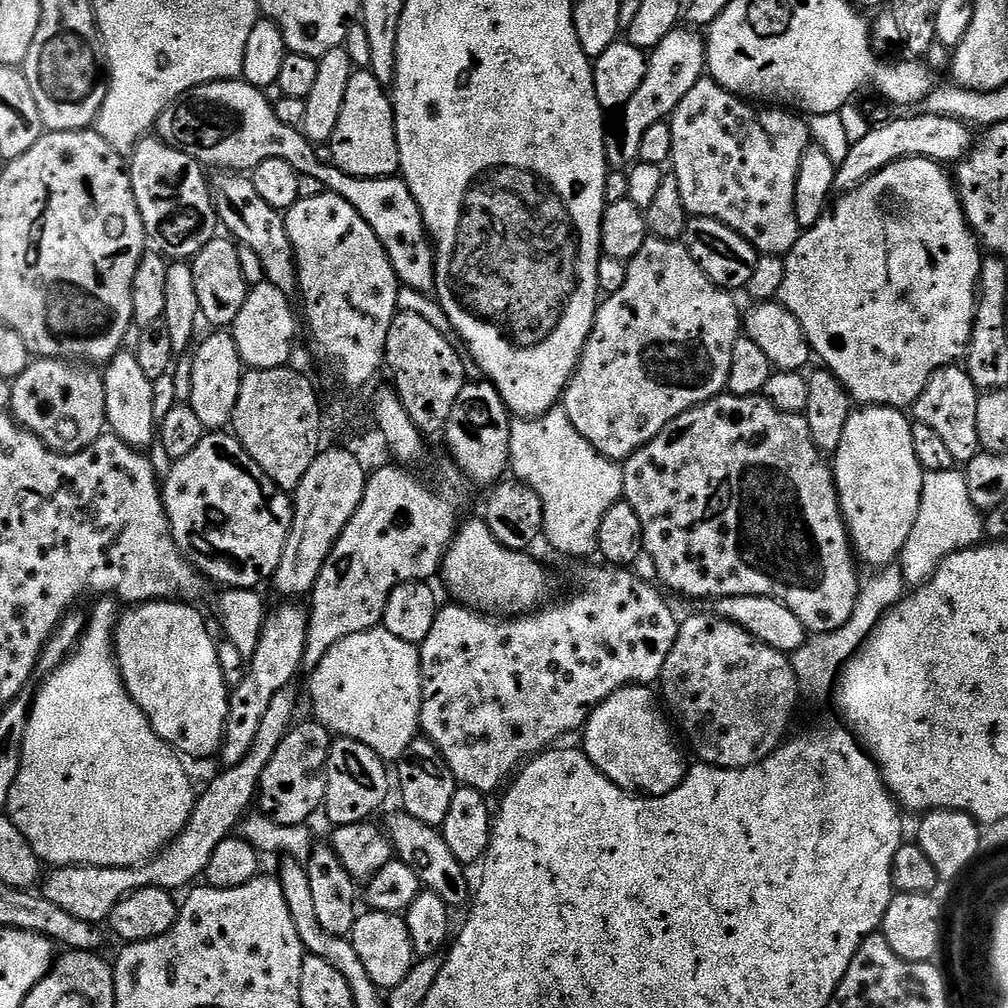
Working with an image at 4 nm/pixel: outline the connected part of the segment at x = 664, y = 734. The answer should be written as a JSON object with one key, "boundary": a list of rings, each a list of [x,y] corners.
{"boundary":[[[642,684],[619,688],[593,708],[582,729],[582,751],[589,762],[610,782],[645,798],[670,794],[686,775],[684,756],[676,745],[677,733],[664,721],[657,693],[655,696],[652,691]]]}

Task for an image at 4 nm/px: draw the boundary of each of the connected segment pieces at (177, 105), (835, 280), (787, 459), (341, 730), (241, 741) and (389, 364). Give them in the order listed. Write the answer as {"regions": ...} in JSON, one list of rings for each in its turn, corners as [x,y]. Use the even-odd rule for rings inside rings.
{"regions":[[[[243,78],[239,80],[219,80],[192,88],[185,96],[180,96],[167,108],[156,120],[155,131],[159,139],[164,143],[180,148],[186,154],[199,160],[201,165],[212,170],[227,170],[241,174],[251,173],[262,162],[270,158],[282,158],[294,166],[294,170],[300,175],[312,175],[322,182],[324,189],[335,192],[336,195],[346,198],[358,214],[372,227],[374,234],[382,242],[386,254],[396,271],[396,278],[405,288],[413,288],[422,293],[431,293],[436,287],[436,253],[434,245],[428,235],[428,229],[424,226],[422,210],[410,190],[410,186],[396,176],[379,176],[378,178],[362,178],[354,174],[346,174],[331,162],[323,164],[320,161],[317,145],[305,138],[300,128],[286,126],[278,118],[273,101],[267,100],[265,93],[252,84],[247,84]]],[[[925,156],[899,160],[878,170],[857,188],[843,193],[839,197],[840,201],[837,199],[813,228],[801,231],[796,245],[783,257],[784,277],[778,297],[779,303],[783,304],[786,310],[790,310],[794,318],[798,318],[809,348],[817,357],[821,356],[824,359],[823,367],[840,379],[848,389],[848,395],[857,405],[911,409],[939,368],[944,368],[947,364],[956,364],[967,357],[968,343],[972,340],[972,327],[976,321],[982,245],[964,216],[964,207],[960,205],[960,195],[956,192],[953,177],[944,172],[947,171],[941,165]]],[[[721,394],[708,400],[705,404],[701,404],[698,408],[692,408],[689,412],[684,412],[678,418],[674,418],[674,422],[670,422],[661,432],[652,439],[646,446],[642,446],[633,456],[623,461],[624,470],[624,495],[623,499],[630,505],[634,506],[634,514],[638,514],[638,522],[642,522],[642,534],[644,535],[644,551],[647,559],[652,559],[652,564],[656,567],[656,576],[669,588],[672,592],[681,592],[684,596],[693,596],[696,600],[704,600],[707,596],[711,598],[719,598],[721,596],[765,596],[766,598],[774,598],[781,600],[790,610],[794,610],[794,614],[798,618],[798,622],[802,622],[809,633],[819,634],[822,632],[833,632],[846,624],[854,614],[854,606],[860,597],[862,587],[862,579],[856,573],[857,557],[854,555],[854,549],[848,534],[848,525],[844,522],[844,513],[840,511],[840,495],[836,493],[836,478],[834,468],[831,463],[826,461],[825,453],[820,451],[818,445],[814,442],[814,438],[810,434],[810,426],[808,420],[802,414],[790,414],[778,410],[778,406],[774,406],[763,395],[759,396],[734,396],[731,394]]],[[[377,626],[359,632],[358,634],[350,634],[346,638],[342,638],[342,642],[338,642],[333,646],[327,654],[322,658],[322,662],[315,665],[311,669],[312,672],[312,704],[316,714],[317,723],[324,725],[329,732],[339,737],[356,740],[362,742],[363,745],[370,746],[382,760],[386,762],[399,761],[406,749],[417,739],[419,733],[421,702],[424,700],[424,683],[420,677],[420,649],[417,645],[410,642],[402,642],[402,638],[394,638],[394,634],[390,634],[390,630],[386,630],[383,626]]],[[[296,602],[280,603],[284,604],[267,613],[257,649],[254,650],[238,687],[229,695],[224,742],[218,753],[218,760],[221,760],[224,768],[238,766],[238,762],[242,762],[246,754],[250,754],[250,746],[254,746],[254,738],[258,735],[258,726],[262,726],[262,717],[270,707],[270,698],[274,698],[278,690],[289,687],[296,671],[302,668],[308,637],[309,609],[299,608],[296,605],[299,603]]],[[[397,311],[392,319],[384,351],[386,368],[392,371],[396,379],[394,387],[400,395],[402,406],[406,406],[406,414],[414,418],[414,426],[418,426],[422,433],[443,433],[450,410],[454,410],[454,402],[458,402],[458,394],[462,394],[464,389],[466,360],[456,353],[455,347],[457,345],[453,341],[446,339],[418,314]]]]}

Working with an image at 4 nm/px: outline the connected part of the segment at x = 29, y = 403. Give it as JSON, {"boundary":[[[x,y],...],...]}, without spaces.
{"boundary":[[[36,358],[12,381],[11,415],[17,424],[30,430],[47,448],[63,452],[65,456],[90,447],[98,437],[105,435],[107,425],[106,390],[104,377],[95,367],[71,360]]]}

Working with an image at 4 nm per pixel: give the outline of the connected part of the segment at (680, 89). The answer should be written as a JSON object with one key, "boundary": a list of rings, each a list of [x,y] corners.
{"boundary":[[[678,26],[674,30],[670,30],[670,34],[666,34],[666,38],[662,38],[662,42],[658,42],[658,46],[651,49],[648,56],[646,78],[642,78],[642,86],[638,86],[638,90],[634,92],[630,102],[619,109],[620,121],[613,128],[611,125],[610,134],[605,135],[604,149],[606,150],[609,169],[628,170],[639,161],[638,150],[642,147],[642,137],[646,130],[650,126],[656,125],[658,121],[671,117],[673,110],[678,106],[678,102],[682,102],[682,98],[686,98],[686,94],[690,94],[690,90],[694,90],[696,83],[705,75],[707,62],[708,46],[705,33],[692,26]]]}

